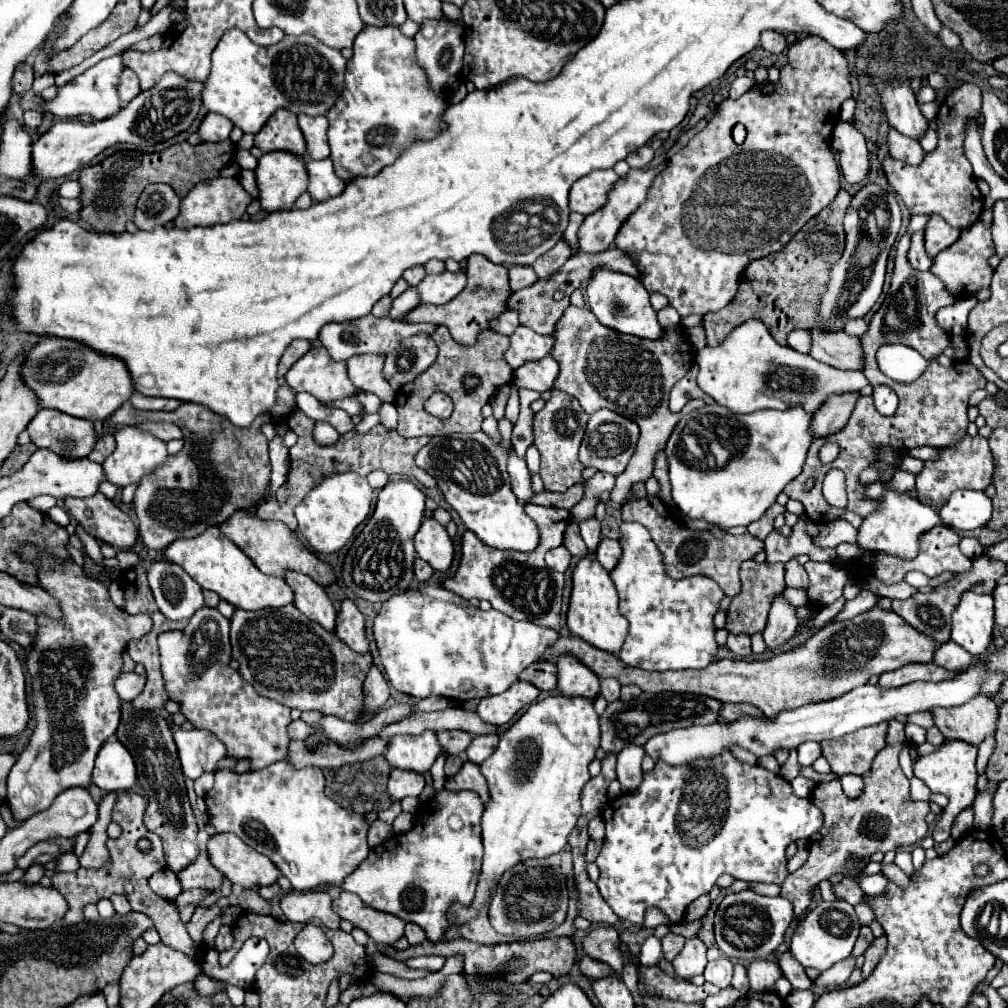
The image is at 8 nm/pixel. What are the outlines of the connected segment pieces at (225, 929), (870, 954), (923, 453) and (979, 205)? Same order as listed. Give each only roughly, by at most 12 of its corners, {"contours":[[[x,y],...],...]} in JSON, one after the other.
{"contours":[[[220,926],[216,936],[218,952],[232,948],[234,944],[232,928]],[[886,936],[868,946],[862,966],[862,976],[874,972],[886,954]],[[934,446],[910,450],[910,456],[926,461],[935,460],[940,448]],[[956,88],[938,110],[938,146],[920,166],[886,156],[882,170],[910,214],[958,230],[984,196],[962,150],[982,92]]]}

